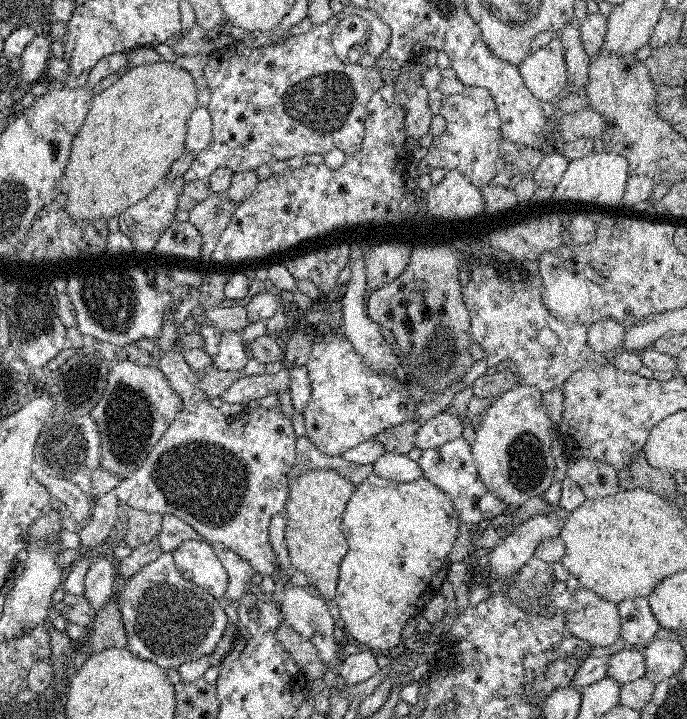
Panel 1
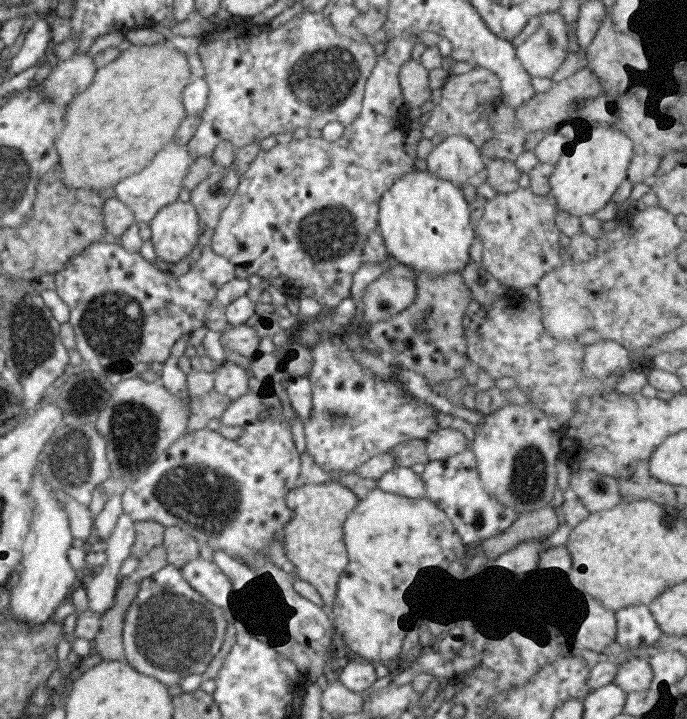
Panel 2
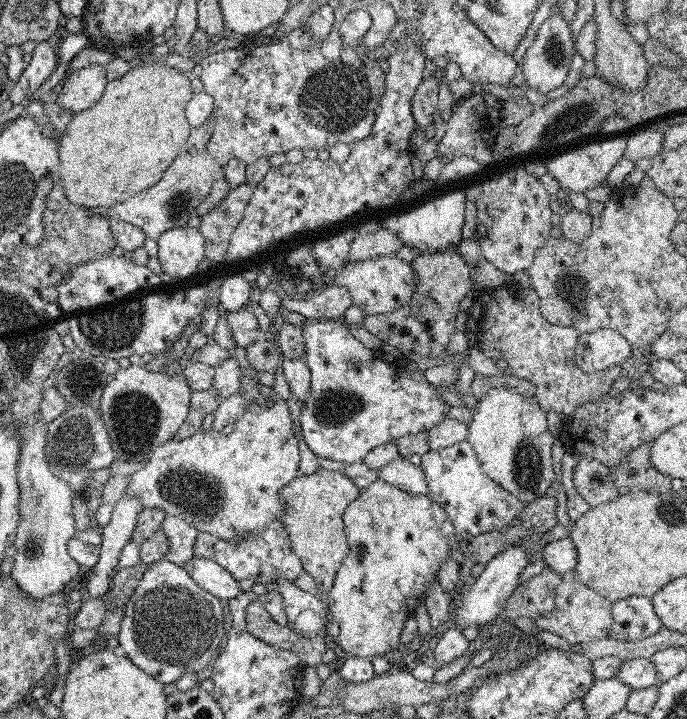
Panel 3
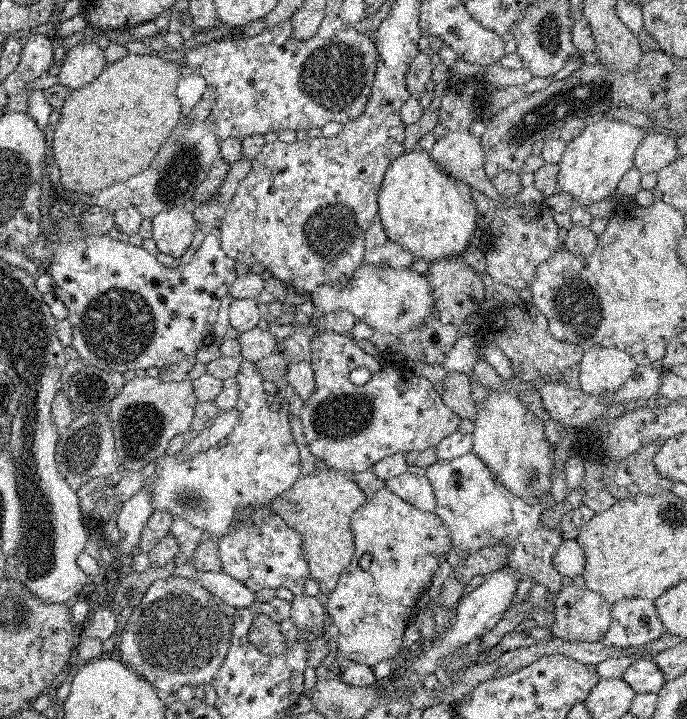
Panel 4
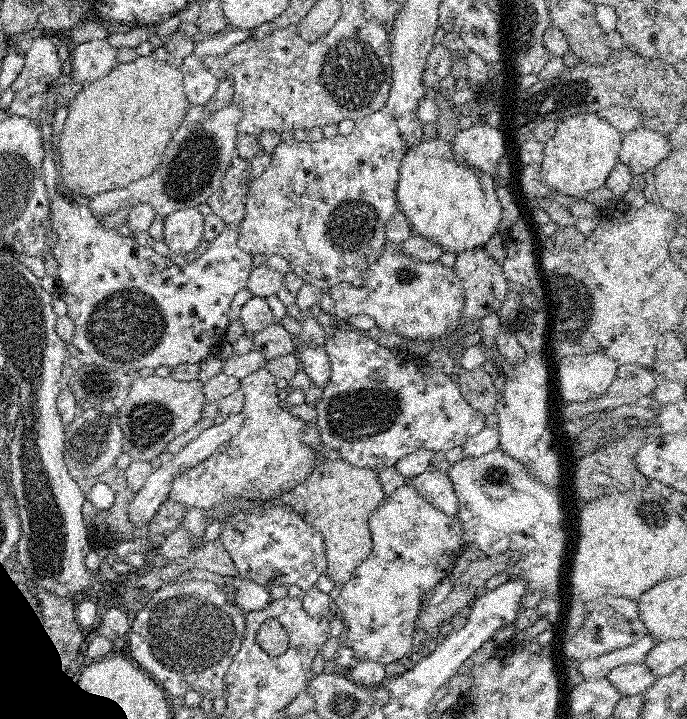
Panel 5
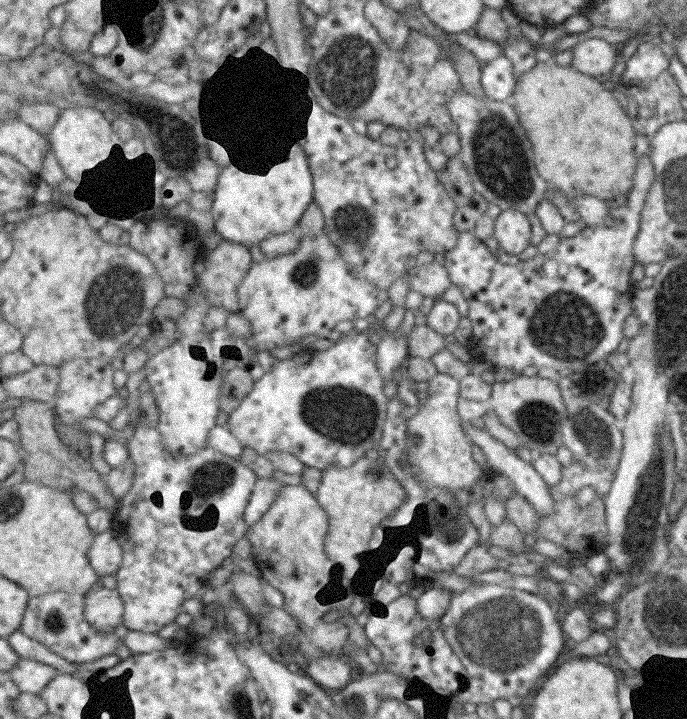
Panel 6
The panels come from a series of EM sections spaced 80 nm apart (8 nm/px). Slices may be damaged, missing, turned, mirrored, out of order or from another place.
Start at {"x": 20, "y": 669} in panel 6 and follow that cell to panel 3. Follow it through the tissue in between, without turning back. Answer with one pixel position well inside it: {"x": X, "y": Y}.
{"x": 640, "y": 674}

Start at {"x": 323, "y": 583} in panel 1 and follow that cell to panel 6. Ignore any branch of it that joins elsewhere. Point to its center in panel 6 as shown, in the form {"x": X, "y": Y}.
{"x": 357, "y": 499}

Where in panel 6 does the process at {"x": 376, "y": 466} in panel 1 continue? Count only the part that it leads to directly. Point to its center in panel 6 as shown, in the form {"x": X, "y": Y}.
{"x": 263, "y": 493}

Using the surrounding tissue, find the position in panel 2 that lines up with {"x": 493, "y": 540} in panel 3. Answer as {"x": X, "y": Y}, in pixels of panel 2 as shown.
{"x": 496, "y": 548}

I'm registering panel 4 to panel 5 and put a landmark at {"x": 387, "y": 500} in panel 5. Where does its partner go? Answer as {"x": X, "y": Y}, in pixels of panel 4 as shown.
{"x": 370, "y": 501}

